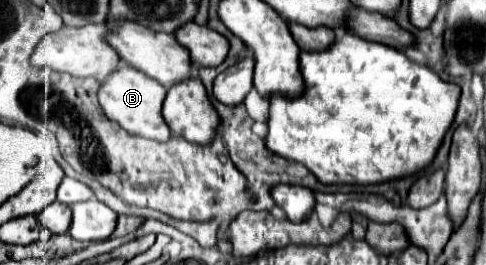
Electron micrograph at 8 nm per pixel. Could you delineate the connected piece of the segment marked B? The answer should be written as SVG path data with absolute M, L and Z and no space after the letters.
M120 64L114 74L110 74L106 80L100 82L98 88L98 102L110 120L118 122L130 134L138 134L160 142L170 138L170 128L166 126L160 114L164 98L166 98L166 88L160 82L152 80L150 76L142 74L140 70L128 64Z

